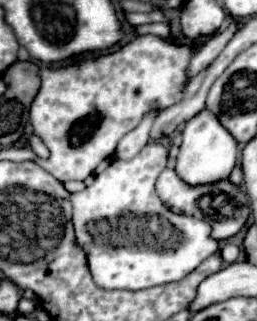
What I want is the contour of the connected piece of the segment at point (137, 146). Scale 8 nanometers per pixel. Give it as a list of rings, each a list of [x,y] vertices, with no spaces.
[[[155,112],[147,114],[147,116],[141,120],[141,124],[137,126],[137,130],[127,132],[127,134],[121,138],[121,142],[117,144],[117,150],[115,150],[115,154],[113,154],[109,160],[111,160],[111,162],[115,162],[115,160],[129,160],[129,158],[137,156],[137,154],[143,150],[143,146],[149,142],[149,130],[151,130],[153,118],[155,118]]]

